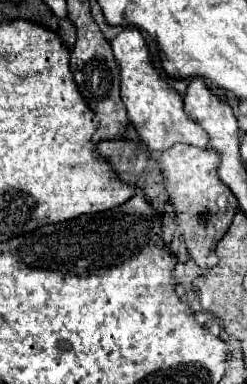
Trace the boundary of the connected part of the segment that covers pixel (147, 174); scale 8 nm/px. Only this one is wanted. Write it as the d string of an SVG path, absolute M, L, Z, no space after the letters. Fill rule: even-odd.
M127 139L103 141L97 145L97 151L109 161L119 179L139 189L147 197L149 205L161 213L163 205L167 205L167 193L163 191L155 157L143 145L131 143ZM115 151L123 151L123 159L119 155L113 155Z

